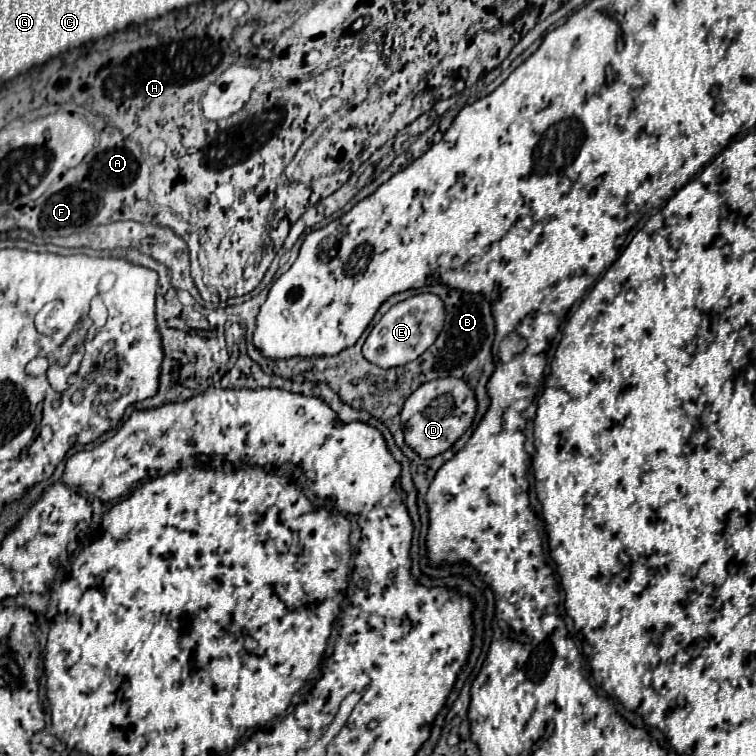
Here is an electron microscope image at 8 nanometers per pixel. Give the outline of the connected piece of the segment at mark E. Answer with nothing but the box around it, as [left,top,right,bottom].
[363,293,445,369]

